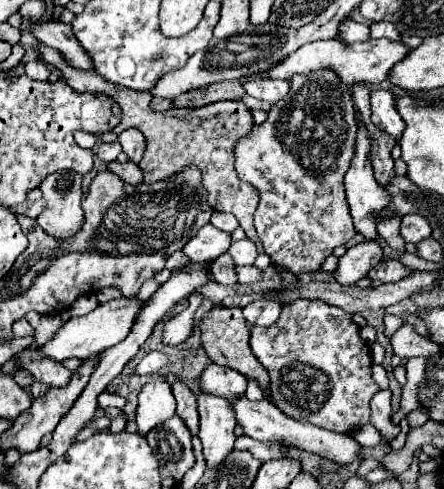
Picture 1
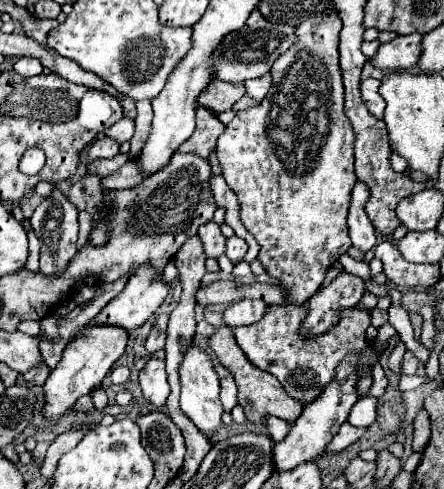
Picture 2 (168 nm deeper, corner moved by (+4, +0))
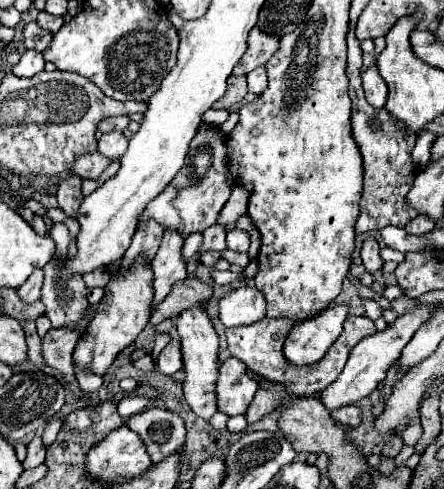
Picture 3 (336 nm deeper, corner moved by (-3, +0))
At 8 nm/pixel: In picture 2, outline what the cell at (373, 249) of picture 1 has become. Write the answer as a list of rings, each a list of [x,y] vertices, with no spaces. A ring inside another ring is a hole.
[[[342,271],[328,287],[322,287],[310,301],[308,313],[302,323],[302,333],[306,339],[324,335],[338,321],[344,309],[358,305],[364,293],[364,281],[356,275]]]

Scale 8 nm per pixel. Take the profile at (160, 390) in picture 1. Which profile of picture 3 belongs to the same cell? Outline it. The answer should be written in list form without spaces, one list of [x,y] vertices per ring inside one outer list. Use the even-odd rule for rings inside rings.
[[[173,339],[157,357],[157,369],[163,375],[173,375],[183,367],[181,363],[181,351],[179,351],[179,341]]]

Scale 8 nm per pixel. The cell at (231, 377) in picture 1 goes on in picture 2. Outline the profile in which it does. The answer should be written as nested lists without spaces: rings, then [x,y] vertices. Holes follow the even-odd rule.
[[[216,365],[216,373],[218,373],[218,377],[220,377],[220,401],[222,401],[222,407],[224,407],[226,413],[230,413],[230,411],[238,405],[238,399],[236,399],[238,387],[236,387],[236,383],[234,383],[232,373],[228,373],[226,367]]]

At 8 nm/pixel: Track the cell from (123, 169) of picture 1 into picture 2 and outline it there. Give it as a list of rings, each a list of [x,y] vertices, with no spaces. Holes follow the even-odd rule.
[[[122,153],[116,155],[116,157],[112,157],[112,159],[94,159],[94,161],[88,163],[88,173],[90,175],[98,175],[98,177],[106,177],[106,175],[118,171],[128,159],[130,157],[122,155]]]

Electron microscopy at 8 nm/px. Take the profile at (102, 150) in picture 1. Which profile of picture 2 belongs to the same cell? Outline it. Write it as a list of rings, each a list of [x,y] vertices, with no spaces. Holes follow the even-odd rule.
[[[102,137],[96,139],[90,147],[88,147],[88,161],[94,159],[108,159],[120,153],[120,143],[116,143],[112,137]]]

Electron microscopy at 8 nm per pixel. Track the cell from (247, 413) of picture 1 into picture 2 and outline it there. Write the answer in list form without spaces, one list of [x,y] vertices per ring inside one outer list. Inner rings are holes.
[[[268,417],[264,421],[264,429],[268,435],[272,435],[272,439],[278,443],[282,439],[286,439],[286,435],[290,433],[290,423],[284,423],[282,419],[276,419],[276,417]]]

